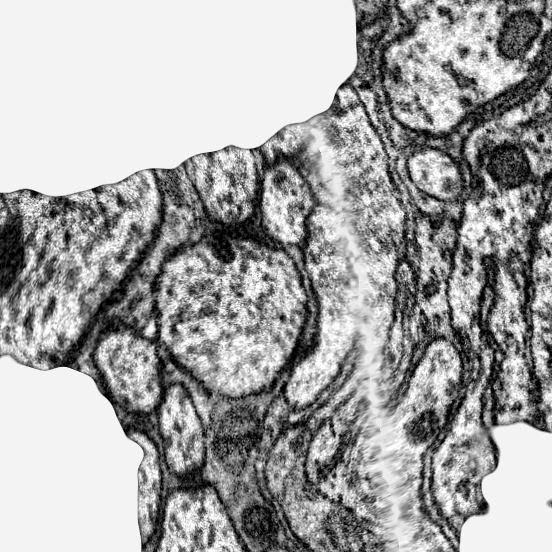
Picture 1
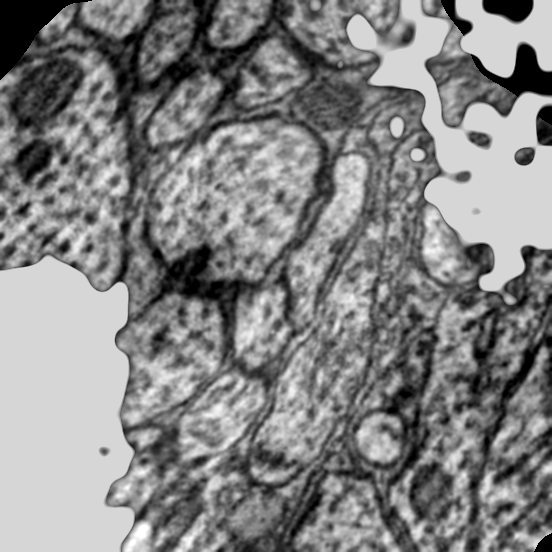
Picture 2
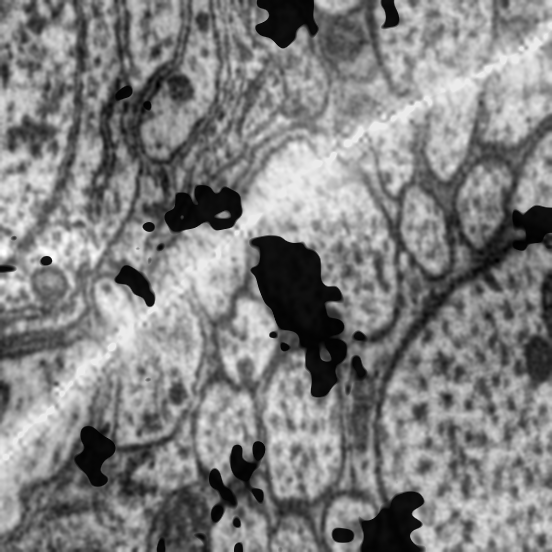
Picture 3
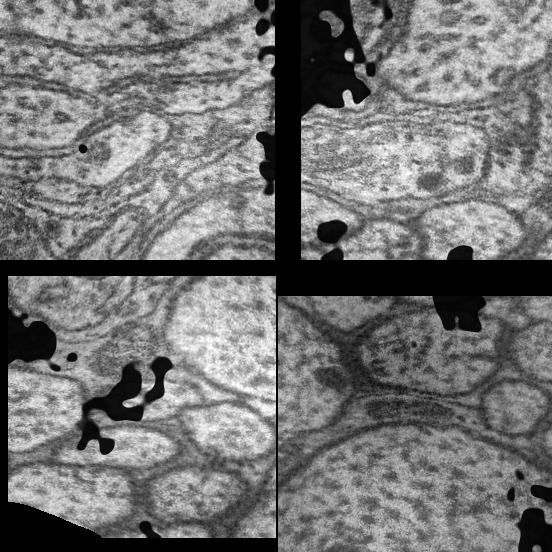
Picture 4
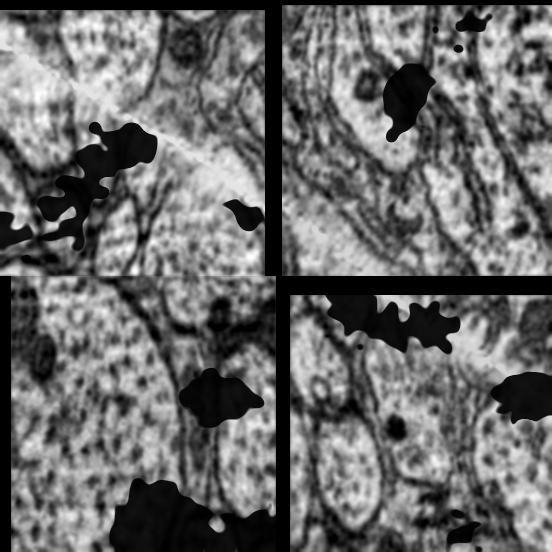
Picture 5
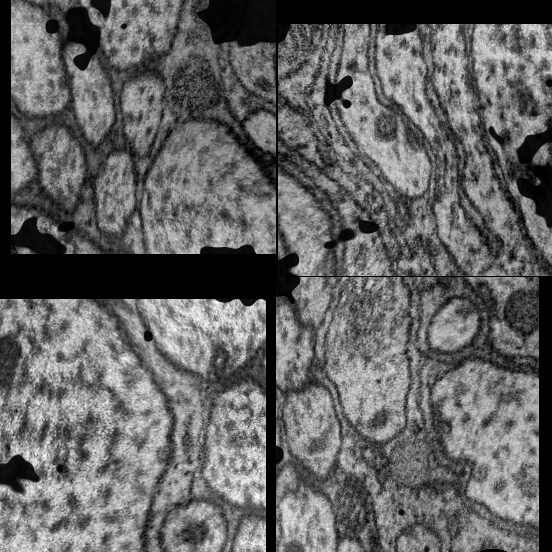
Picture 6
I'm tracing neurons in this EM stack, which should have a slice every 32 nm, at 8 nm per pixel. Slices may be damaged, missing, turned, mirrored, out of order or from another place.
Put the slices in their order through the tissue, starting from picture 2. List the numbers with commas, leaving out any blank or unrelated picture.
2, 6, 1, 3, 5, 4

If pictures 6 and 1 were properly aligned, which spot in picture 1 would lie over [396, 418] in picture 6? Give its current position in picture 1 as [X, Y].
[352, 104]

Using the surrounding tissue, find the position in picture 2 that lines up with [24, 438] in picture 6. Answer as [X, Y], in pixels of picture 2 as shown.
[14, 220]

